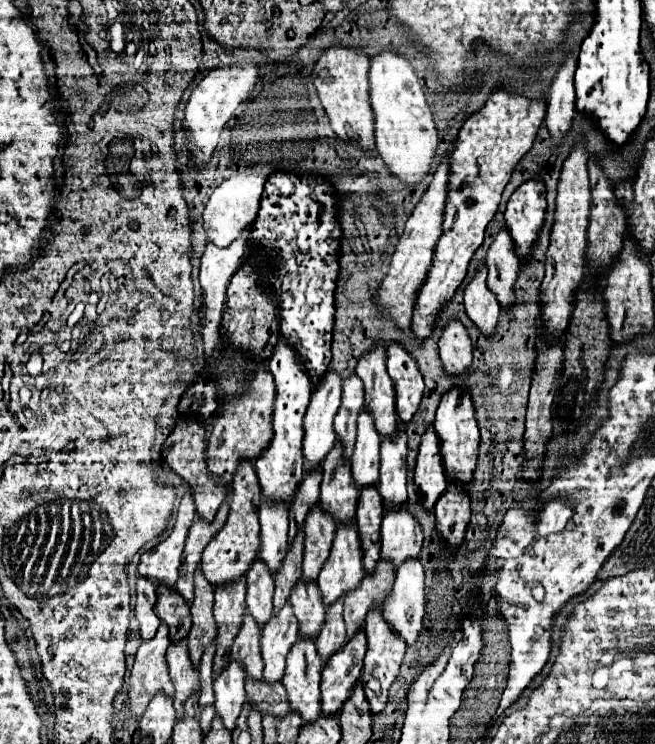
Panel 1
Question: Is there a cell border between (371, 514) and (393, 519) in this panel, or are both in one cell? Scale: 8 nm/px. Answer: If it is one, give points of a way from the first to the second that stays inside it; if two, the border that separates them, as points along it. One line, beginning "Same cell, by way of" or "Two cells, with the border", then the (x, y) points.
Two cells, with the border (381, 556), (380, 529), (381, 522), (384, 516), (385, 506)

